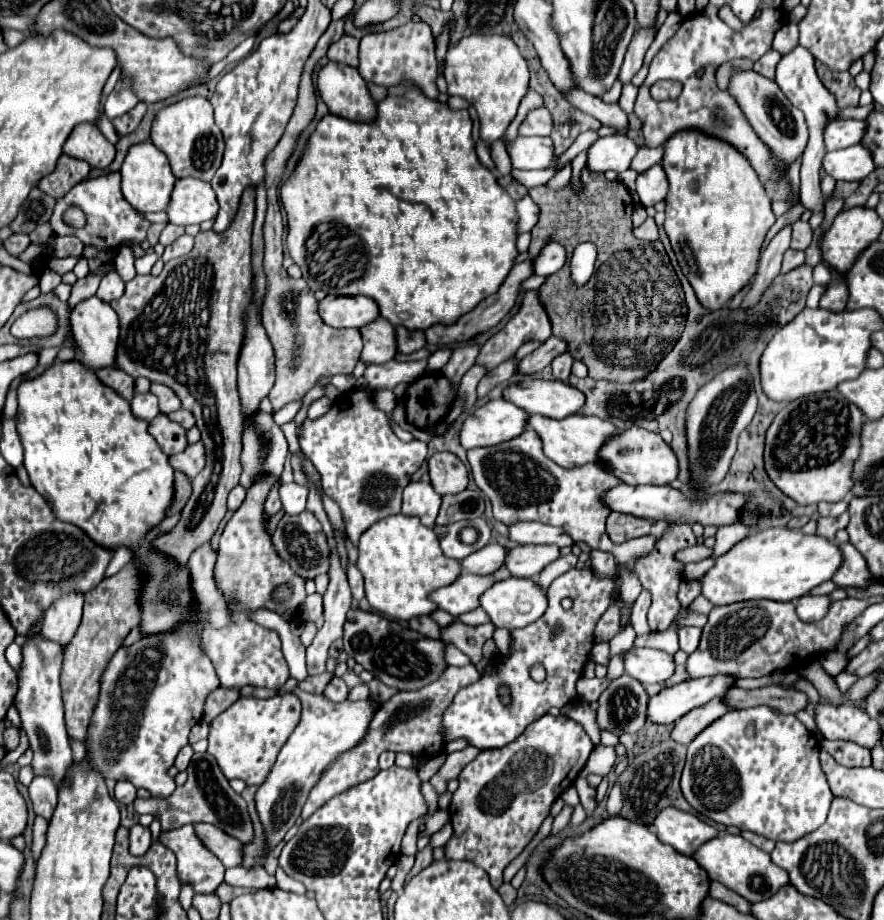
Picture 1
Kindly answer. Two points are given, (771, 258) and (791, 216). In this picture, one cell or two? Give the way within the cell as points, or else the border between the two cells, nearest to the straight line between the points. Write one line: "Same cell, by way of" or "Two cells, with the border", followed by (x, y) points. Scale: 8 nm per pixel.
Two cells, with the border (761, 252), (767, 248), (769, 242), (773, 240), (781, 228), (785, 228), (787, 224), (792, 226)

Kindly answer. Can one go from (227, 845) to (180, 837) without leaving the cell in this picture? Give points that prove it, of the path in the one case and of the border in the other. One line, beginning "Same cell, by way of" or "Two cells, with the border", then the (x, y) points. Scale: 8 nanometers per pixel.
Two cells, with the border (193, 825), (197, 838), (221, 860), (226, 869)

